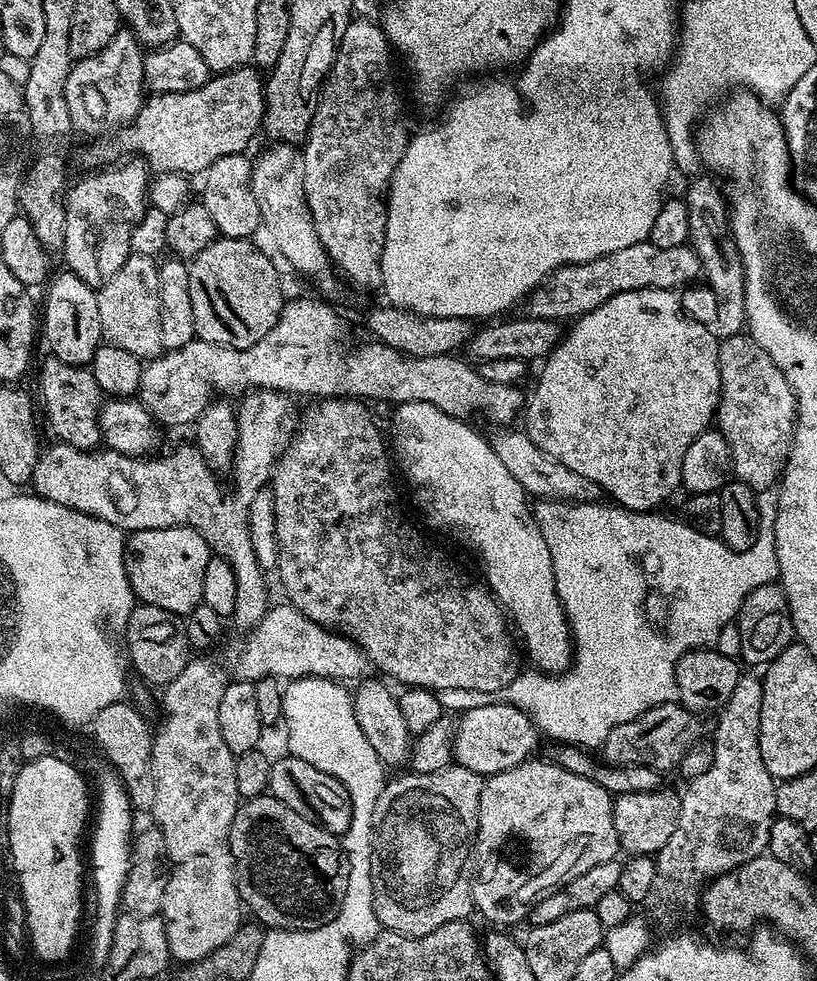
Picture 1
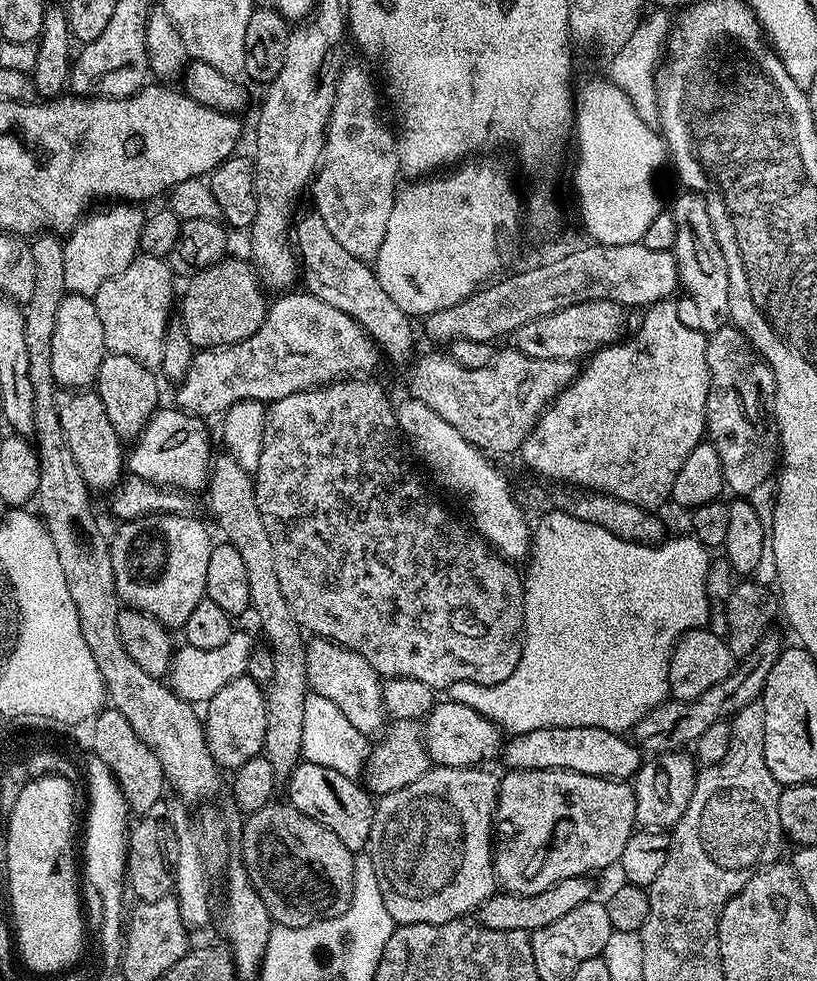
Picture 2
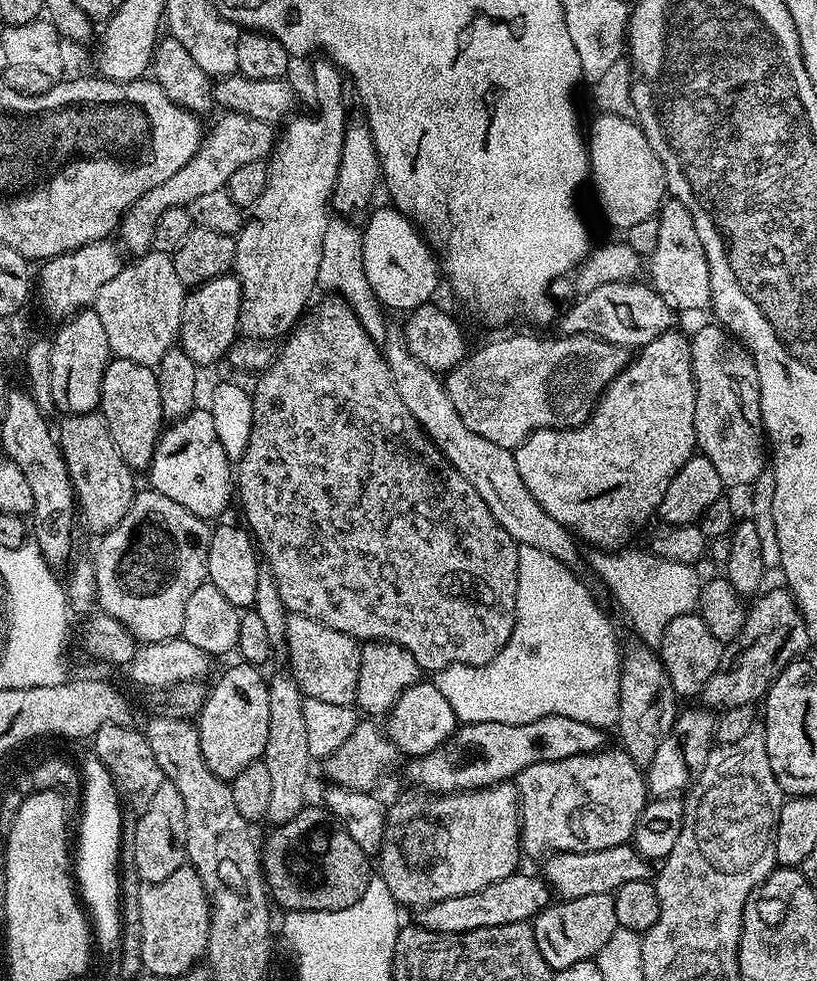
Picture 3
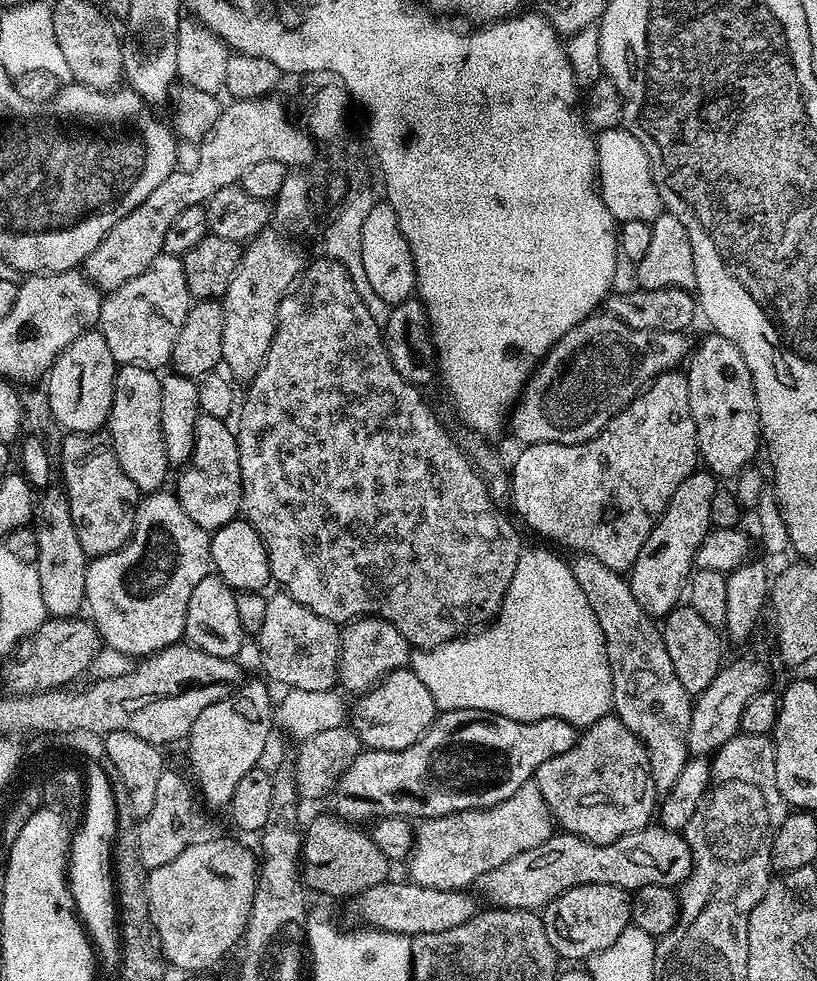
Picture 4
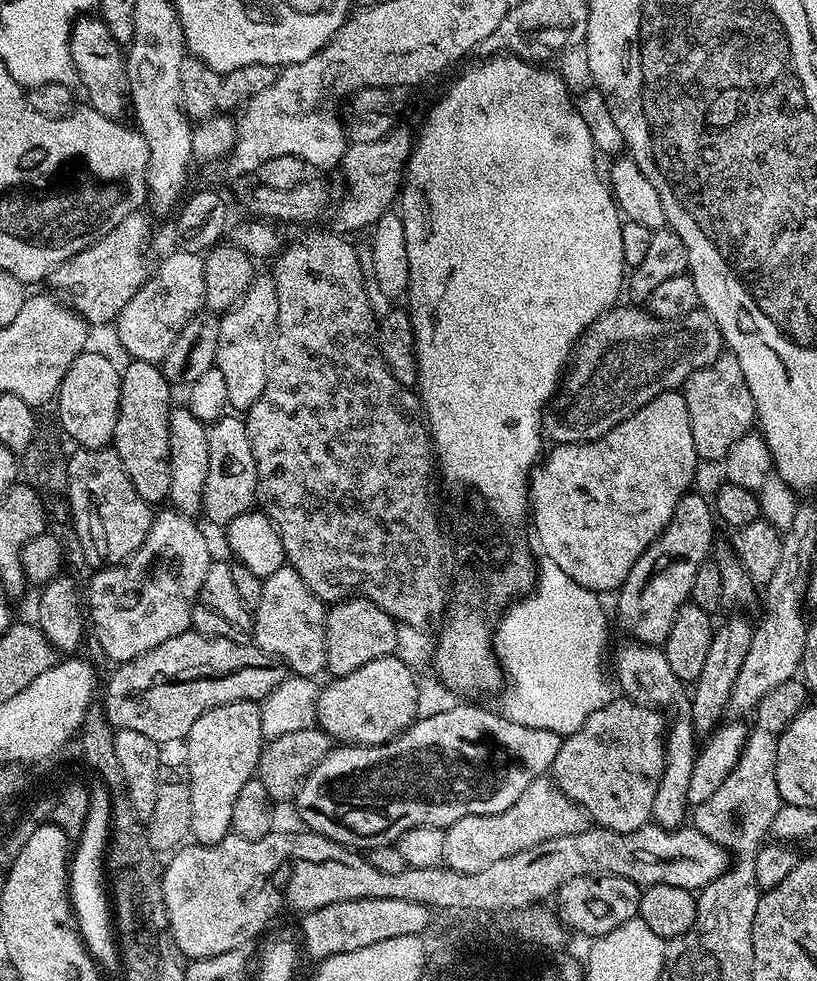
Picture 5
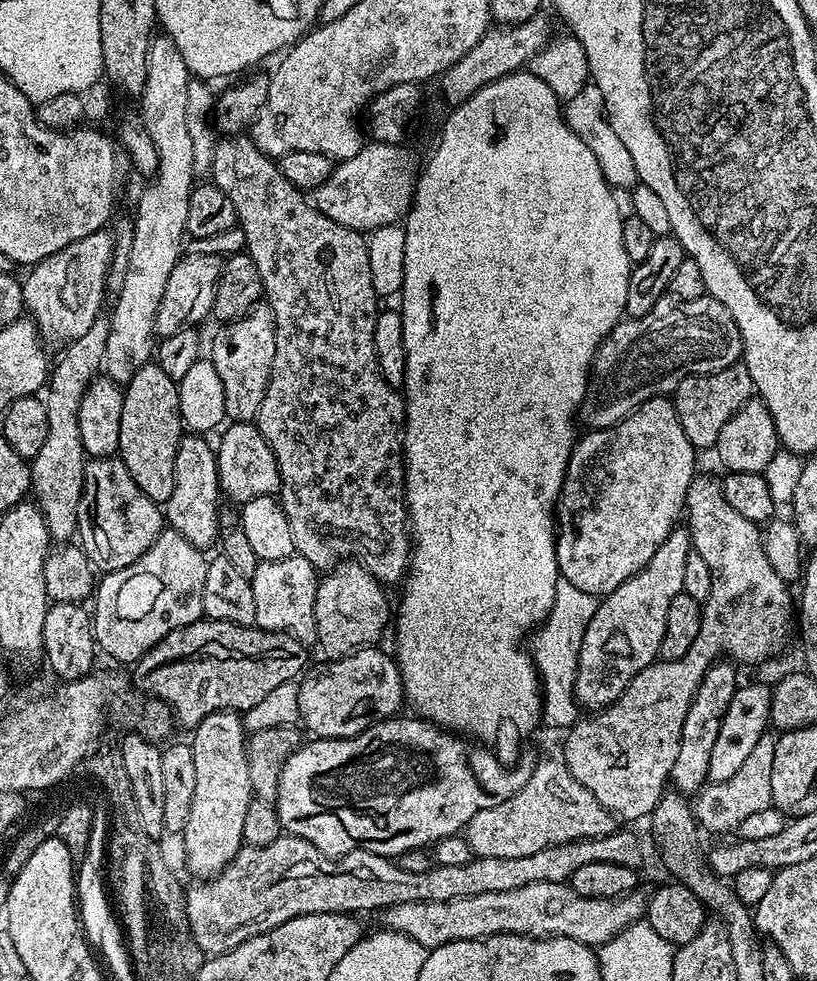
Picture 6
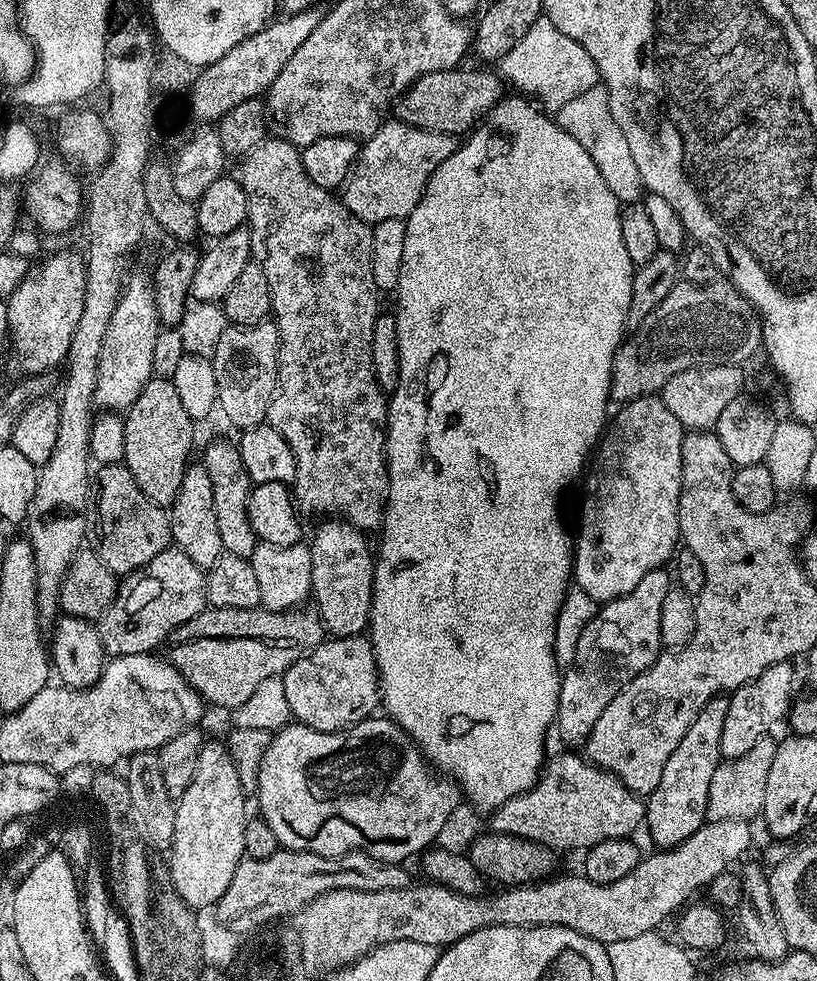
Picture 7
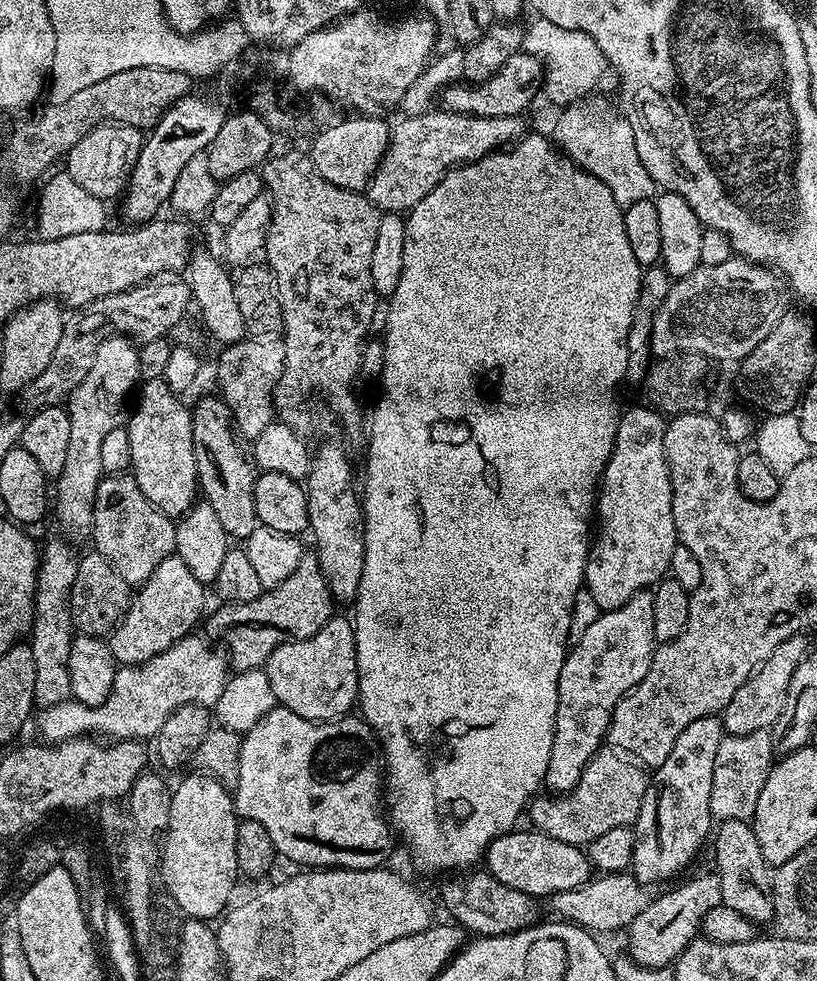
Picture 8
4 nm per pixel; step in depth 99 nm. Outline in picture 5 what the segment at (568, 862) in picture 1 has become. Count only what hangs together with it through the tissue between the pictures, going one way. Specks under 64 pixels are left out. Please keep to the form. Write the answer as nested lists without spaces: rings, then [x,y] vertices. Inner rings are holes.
[[[613,698],[602,710],[594,710],[586,722],[574,734],[560,741],[558,758],[554,758],[551,779],[568,797],[588,814],[593,825],[615,832],[638,830],[652,820],[654,794],[658,794],[658,782],[664,769],[664,738],[666,719],[663,711],[636,704],[627,698]]]

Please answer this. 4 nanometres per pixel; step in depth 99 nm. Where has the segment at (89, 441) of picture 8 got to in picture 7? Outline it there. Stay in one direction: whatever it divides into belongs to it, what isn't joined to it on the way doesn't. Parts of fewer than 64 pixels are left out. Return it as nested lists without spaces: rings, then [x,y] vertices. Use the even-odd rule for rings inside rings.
[[[129,275],[114,310],[114,318],[110,318],[110,326],[106,326],[106,338],[102,338],[102,354],[98,358],[98,376],[92,395],[93,405],[101,413],[124,414],[134,406],[146,382],[153,379],[154,338],[158,338],[160,331],[156,293],[149,277]]]

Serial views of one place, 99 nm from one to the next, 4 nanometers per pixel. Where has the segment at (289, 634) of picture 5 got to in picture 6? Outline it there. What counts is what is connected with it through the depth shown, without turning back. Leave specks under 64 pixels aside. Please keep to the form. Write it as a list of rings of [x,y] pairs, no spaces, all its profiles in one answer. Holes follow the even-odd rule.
[[[299,554],[281,560],[261,560],[251,576],[254,590],[255,627],[265,628],[268,632],[285,632],[301,642],[315,641],[316,623],[314,622],[314,598],[318,583],[318,570]]]

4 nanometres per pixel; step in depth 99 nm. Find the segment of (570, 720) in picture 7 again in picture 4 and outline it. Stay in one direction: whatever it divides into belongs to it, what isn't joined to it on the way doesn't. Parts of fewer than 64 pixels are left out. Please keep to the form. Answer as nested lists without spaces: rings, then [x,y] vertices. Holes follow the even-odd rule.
[[[691,472],[686,482],[674,490],[674,498],[670,498],[662,518],[654,530],[650,530],[650,538],[646,538],[646,546],[642,546],[627,577],[638,606],[649,616],[663,618],[681,603],[688,577],[694,571],[698,546],[702,546],[702,538],[706,538],[712,528],[710,498],[714,498],[717,491],[718,480],[711,472]]]

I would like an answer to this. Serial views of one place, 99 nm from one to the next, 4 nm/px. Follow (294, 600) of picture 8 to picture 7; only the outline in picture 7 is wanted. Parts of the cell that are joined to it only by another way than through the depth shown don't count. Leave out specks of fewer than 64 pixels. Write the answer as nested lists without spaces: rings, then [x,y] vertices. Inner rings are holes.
[[[206,606],[197,616],[190,618],[190,622],[182,622],[171,634],[173,645],[190,642],[194,639],[218,638],[238,639],[256,638],[260,640],[291,640],[301,644],[304,648],[317,648],[324,643],[326,633],[320,615],[314,610],[303,612],[303,607],[297,606],[286,612],[275,612],[263,606],[258,608],[214,608]]]

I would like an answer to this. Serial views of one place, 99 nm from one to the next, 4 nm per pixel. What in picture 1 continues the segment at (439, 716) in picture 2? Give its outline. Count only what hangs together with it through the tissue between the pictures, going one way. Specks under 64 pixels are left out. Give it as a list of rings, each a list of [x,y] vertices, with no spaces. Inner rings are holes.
[[[507,702],[480,704],[457,721],[457,735],[453,740],[454,760],[459,767],[474,770],[485,778],[510,770],[524,763],[542,741],[542,733],[536,723],[522,710]]]

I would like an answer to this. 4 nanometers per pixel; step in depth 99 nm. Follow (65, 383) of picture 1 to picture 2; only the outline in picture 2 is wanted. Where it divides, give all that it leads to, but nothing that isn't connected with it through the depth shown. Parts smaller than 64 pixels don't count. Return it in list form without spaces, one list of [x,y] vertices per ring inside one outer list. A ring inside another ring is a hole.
[[[64,390],[57,395],[56,401],[62,434],[66,434],[70,454],[74,454],[74,462],[78,462],[78,470],[89,489],[115,489],[126,472],[126,452],[119,434],[114,426],[110,426],[110,417],[106,414],[106,406],[102,406],[102,398],[95,390]]]

